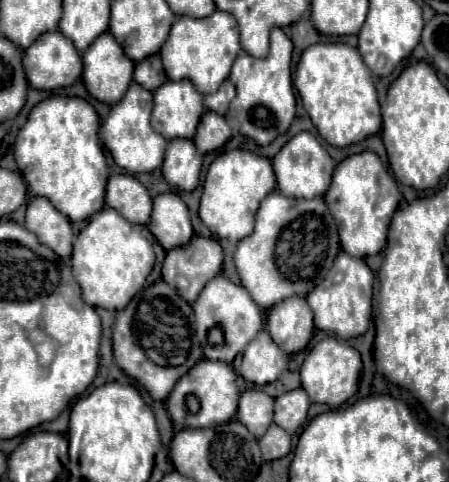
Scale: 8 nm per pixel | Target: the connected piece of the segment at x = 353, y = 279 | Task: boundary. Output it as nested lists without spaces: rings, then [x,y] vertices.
[[[340,251],[322,285],[318,285],[306,297],[314,313],[314,325],[320,331],[336,333],[340,339],[360,337],[362,333],[366,333],[372,317],[372,283],[374,283],[374,273],[364,263],[364,259],[356,259]]]

